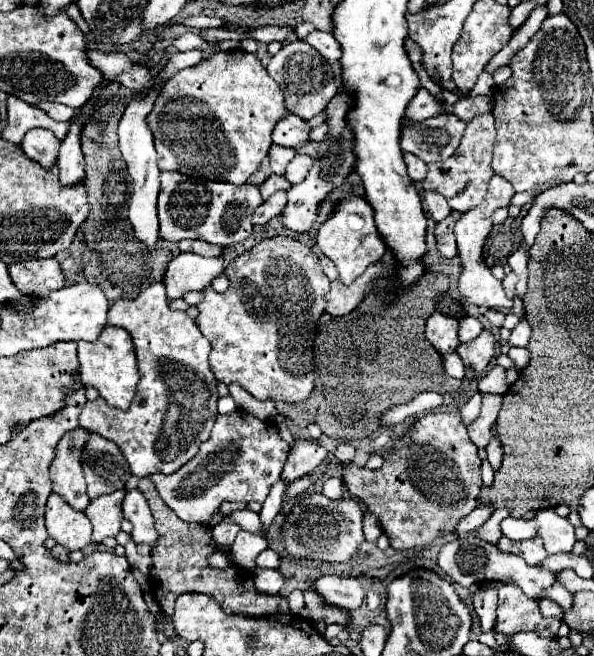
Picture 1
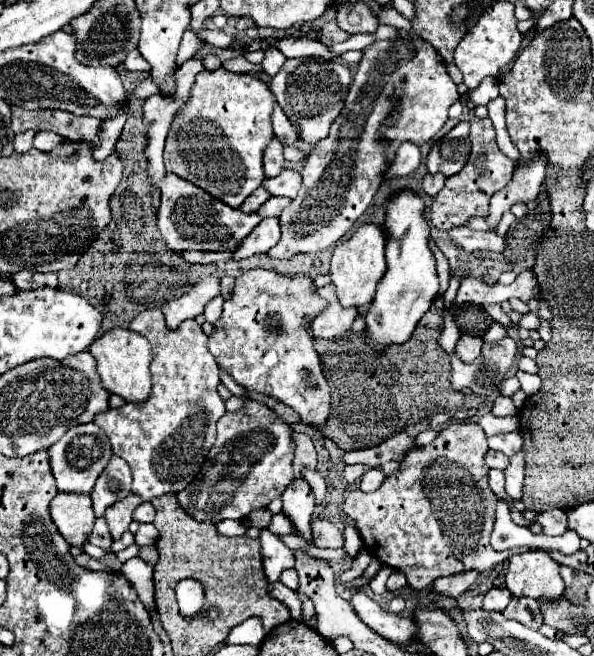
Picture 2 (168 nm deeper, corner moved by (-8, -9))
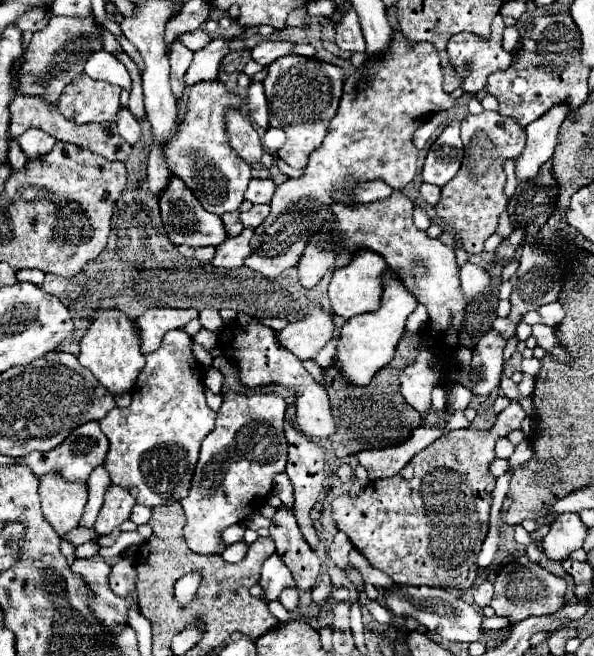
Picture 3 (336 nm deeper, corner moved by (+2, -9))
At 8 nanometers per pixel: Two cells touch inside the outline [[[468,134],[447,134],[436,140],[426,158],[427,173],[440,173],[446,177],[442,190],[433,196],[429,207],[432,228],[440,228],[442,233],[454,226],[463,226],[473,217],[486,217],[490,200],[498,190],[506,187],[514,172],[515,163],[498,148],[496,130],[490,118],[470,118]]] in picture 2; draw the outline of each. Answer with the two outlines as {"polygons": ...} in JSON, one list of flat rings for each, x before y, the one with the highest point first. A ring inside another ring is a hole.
{"polygons":[[[472,117,470,122,471,152,468,163,464,165,461,172,446,177,442,190,438,195,433,196,432,204,429,207,428,220,434,230,440,228,442,233,454,226,465,225,473,217,486,217,491,198,498,190,506,187,516,169,515,163,498,148,496,130,494,130,492,120]],[[447,134,444,138,436,140,426,158,427,173,440,173,445,177,454,176,461,172,464,165,468,163,468,157,471,152,471,141,468,134]]]}

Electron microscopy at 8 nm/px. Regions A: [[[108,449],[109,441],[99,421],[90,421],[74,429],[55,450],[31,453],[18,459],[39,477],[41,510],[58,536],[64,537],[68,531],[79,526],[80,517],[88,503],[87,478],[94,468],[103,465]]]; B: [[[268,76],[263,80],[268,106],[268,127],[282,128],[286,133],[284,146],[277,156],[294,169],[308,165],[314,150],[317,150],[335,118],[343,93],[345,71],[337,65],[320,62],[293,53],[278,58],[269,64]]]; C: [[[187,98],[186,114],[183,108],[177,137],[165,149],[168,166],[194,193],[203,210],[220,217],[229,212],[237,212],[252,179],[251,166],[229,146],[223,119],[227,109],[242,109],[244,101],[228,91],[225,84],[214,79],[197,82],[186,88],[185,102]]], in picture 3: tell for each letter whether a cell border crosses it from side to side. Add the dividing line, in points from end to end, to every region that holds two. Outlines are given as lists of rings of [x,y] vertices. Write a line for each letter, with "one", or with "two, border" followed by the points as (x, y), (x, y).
A: two, border (38, 476), (53, 471), (58, 472), (65, 479), (86, 481)
B: one
C: one

